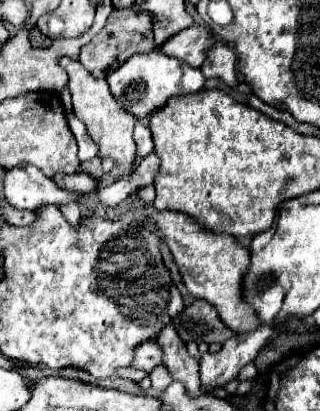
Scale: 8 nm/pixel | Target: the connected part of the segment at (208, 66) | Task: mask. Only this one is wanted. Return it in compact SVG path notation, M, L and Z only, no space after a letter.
M215 44L213 48L209 48L207 52L207 60L201 66L201 72L207 78L219 78L229 86L237 86L239 78L237 78L237 70L235 70L235 52L227 46L227 44Z

